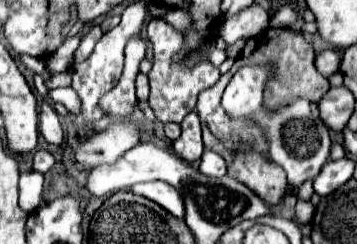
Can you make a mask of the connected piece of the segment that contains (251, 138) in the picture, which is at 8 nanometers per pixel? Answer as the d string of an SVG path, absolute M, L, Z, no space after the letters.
M230 72L224 74L224 76L220 76L220 80L212 88L204 90L198 96L196 112L198 112L200 120L208 124L210 132L232 152L232 154L226 156L226 160L228 160L228 174L232 178L238 178L242 184L250 186L250 190L254 190L264 202L268 202L270 206L276 206L280 202L280 198L284 196L286 186L288 186L286 174L284 174L284 170L278 164L270 162L270 158L266 154L266 142L262 138L262 132L256 126L250 126L250 122L238 122L238 120L230 118L222 110L220 98L222 98L222 92L224 92L224 88L226 88L228 82L230 82Z

